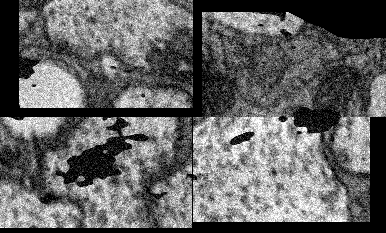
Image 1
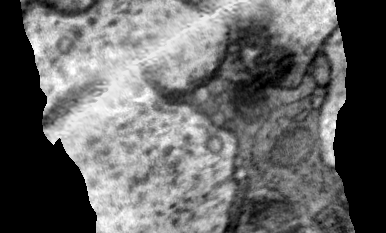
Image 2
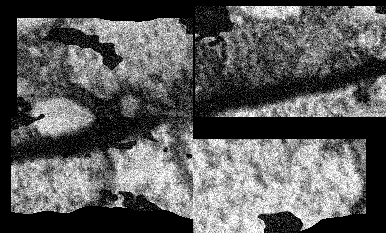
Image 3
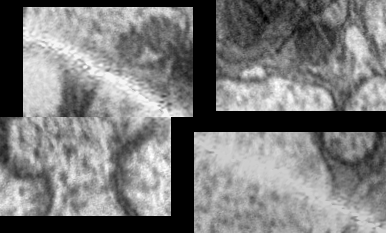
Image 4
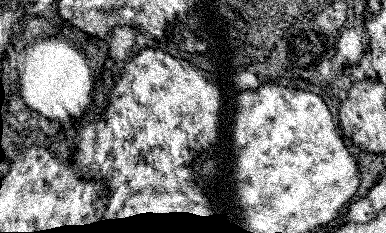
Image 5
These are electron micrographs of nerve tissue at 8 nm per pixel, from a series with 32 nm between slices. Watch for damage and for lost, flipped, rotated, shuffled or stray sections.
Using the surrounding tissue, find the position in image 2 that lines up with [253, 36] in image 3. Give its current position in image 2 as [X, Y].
[304, 119]

